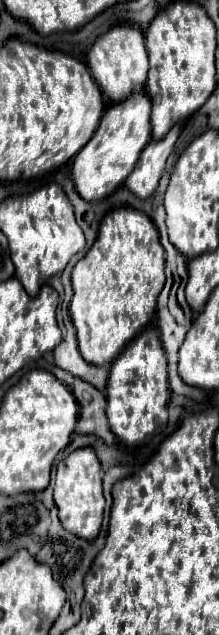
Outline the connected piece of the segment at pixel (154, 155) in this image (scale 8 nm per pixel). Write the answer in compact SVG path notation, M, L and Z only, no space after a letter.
M180 127L170 129L170 135L166 135L164 139L160 139L158 143L148 143L142 151L144 159L138 159L138 167L134 167L134 171L130 173L130 177L126 179L126 187L130 193L134 193L140 199L148 199L154 189L158 187L158 181L164 173L164 163L168 159L168 155L174 149L174 143L180 135Z

